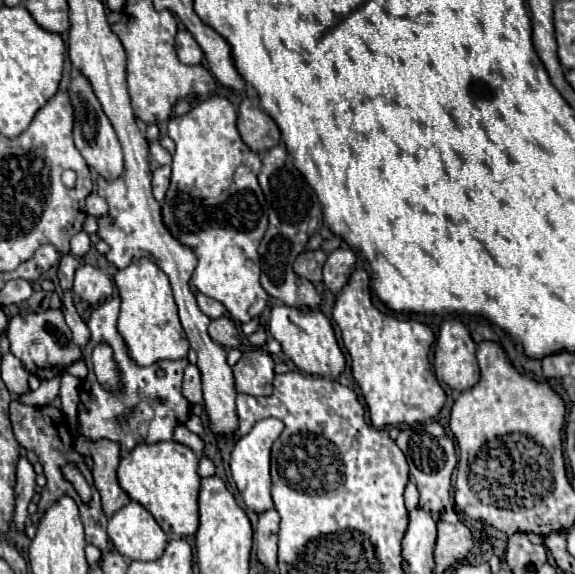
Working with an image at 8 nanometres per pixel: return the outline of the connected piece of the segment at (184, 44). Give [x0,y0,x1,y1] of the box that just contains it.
[175,30,203,64]

